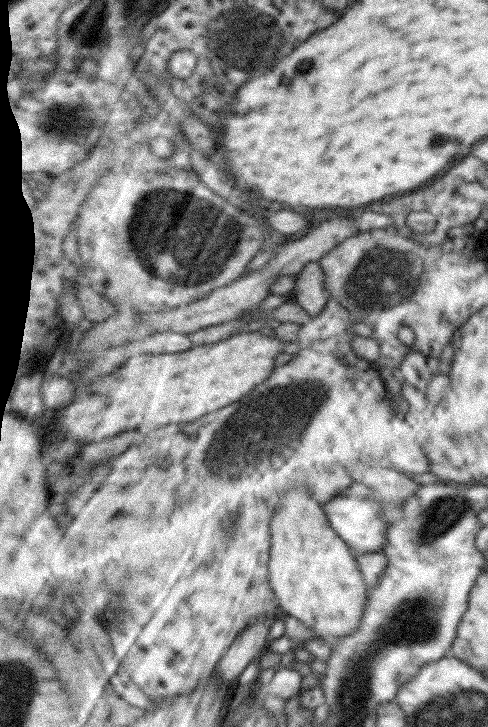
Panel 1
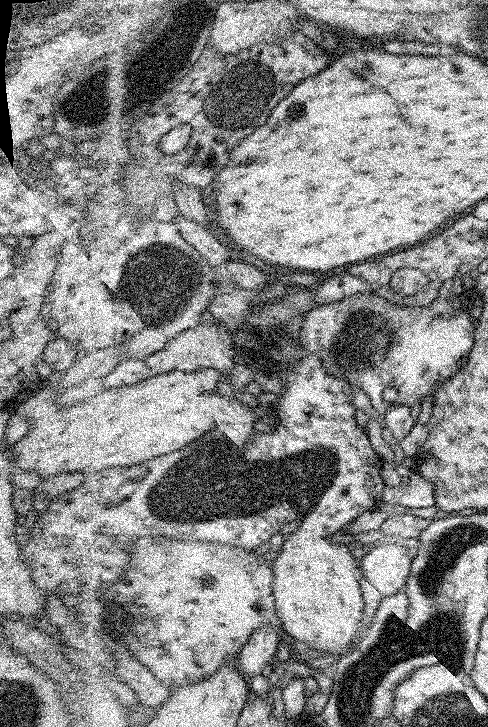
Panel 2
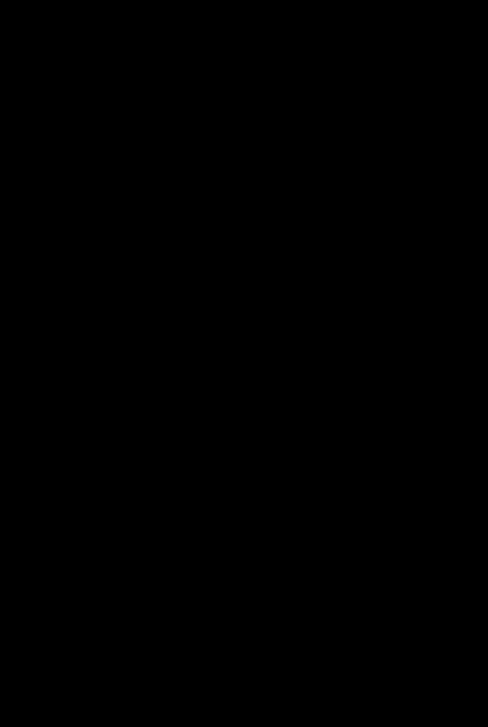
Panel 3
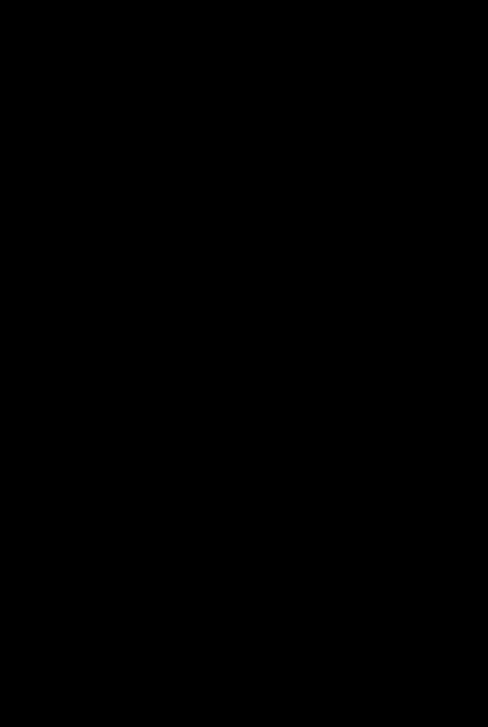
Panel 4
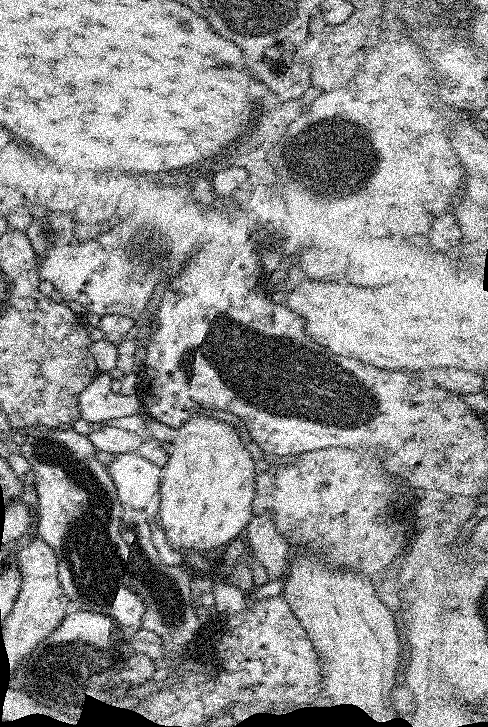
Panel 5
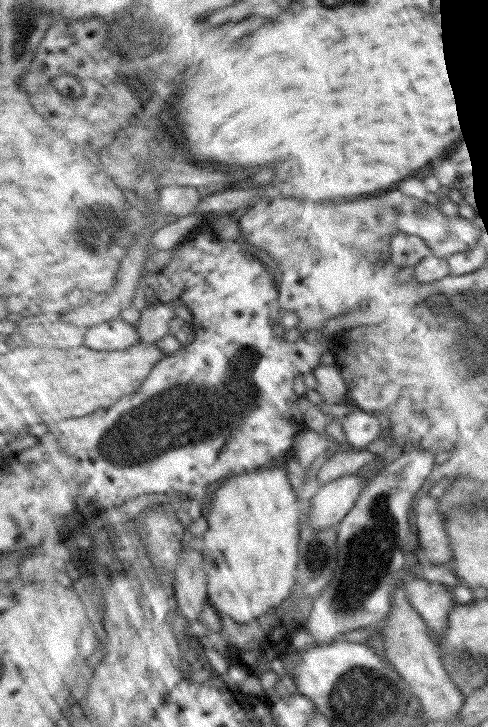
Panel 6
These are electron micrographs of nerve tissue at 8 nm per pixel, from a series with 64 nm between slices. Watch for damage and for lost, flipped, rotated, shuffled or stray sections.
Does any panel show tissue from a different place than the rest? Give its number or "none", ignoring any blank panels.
none

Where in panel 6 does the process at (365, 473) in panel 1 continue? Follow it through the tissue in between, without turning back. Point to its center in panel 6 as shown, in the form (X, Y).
(340, 464)

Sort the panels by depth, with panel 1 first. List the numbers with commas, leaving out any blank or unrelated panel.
1, 2, 5, 6

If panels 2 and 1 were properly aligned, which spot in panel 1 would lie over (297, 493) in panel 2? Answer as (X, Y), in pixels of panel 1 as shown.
(295, 416)

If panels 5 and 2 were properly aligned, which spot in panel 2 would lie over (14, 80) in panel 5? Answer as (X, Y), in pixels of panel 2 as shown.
(472, 162)

